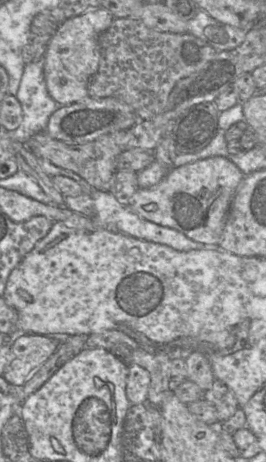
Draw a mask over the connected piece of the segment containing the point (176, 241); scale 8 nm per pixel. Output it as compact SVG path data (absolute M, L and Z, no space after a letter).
M94 190L92 193L94 201L94 217L93 221L96 222L98 228L118 231L125 235L129 235L139 240L162 244L173 248L174 250L187 252L191 250L222 250L219 244L204 244L189 239L183 233L164 226L160 226L144 218L140 217L130 205L124 205L117 201L117 199L109 192L102 192Z

